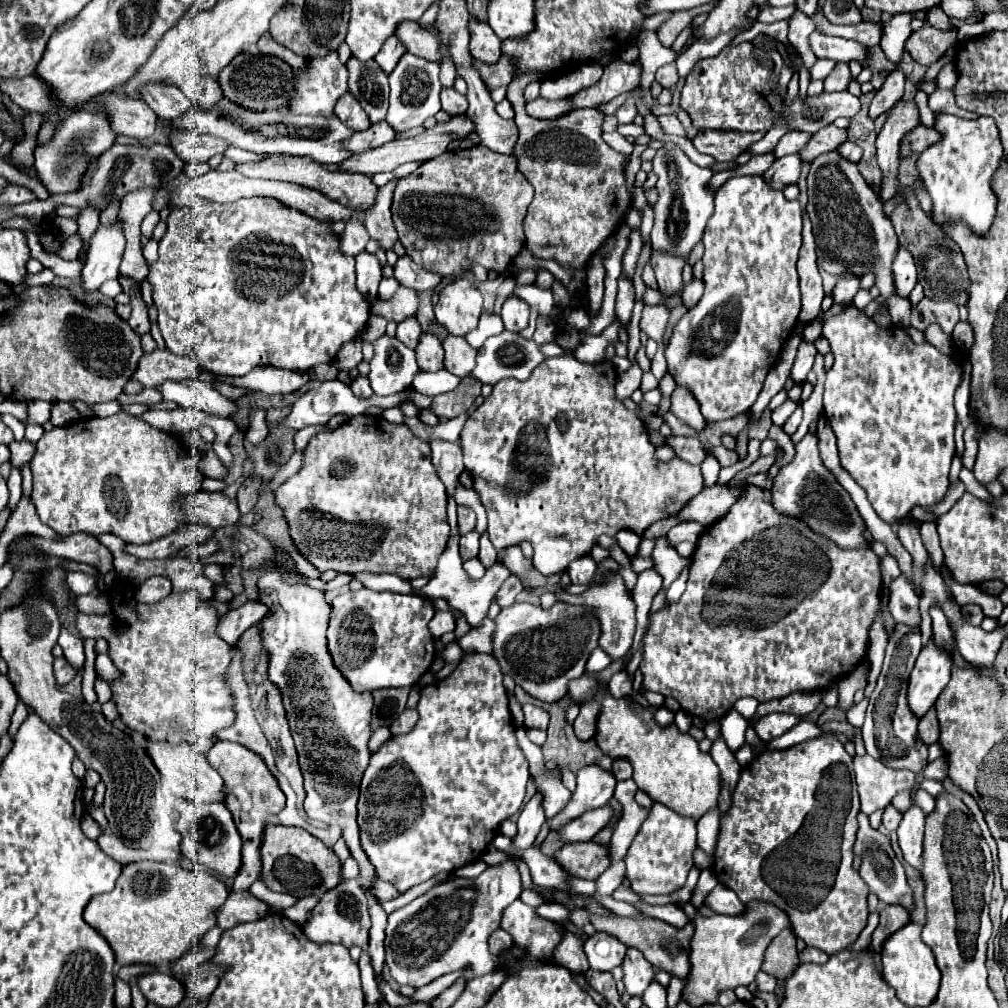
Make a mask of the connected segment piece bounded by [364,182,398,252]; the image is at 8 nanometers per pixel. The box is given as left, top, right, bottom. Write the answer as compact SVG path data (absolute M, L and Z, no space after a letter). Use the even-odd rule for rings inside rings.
M390 182L378 190L378 198L372 210L364 214L364 226L372 240L378 242L378 246L388 252L394 248L398 234L394 230L394 222L390 216L390 204L392 204L392 192L396 188L396 182Z

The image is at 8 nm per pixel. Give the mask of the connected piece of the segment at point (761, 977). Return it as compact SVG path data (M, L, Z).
M760 972L760 974L756 976L756 986L758 986L760 992L774 992L774 984L776 984L774 976L770 976L770 974L766 974L766 972Z

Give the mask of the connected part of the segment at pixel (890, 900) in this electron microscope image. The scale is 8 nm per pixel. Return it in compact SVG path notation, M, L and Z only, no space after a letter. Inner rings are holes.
M860 814L858 816L858 822L860 822L860 828L858 828L858 838L856 838L856 844L854 844L854 854L862 858L862 866L860 866L860 876L866 880L866 884L870 886L870 892L874 892L880 902L884 904L900 904L904 906L908 912L914 910L914 898L912 898L912 888L908 886L906 882L906 876L904 876L904 868L900 864L900 860L896 858L892 846L890 846L890 840L880 834L878 830L874 830L868 822L868 816L866 814Z

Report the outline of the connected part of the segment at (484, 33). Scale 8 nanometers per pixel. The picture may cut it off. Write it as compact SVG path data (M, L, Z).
M470 20L470 54L484 62L484 64L494 64L498 62L498 58L502 56L502 42L498 40L498 36L490 30L490 26L486 22L478 22L478 20Z

